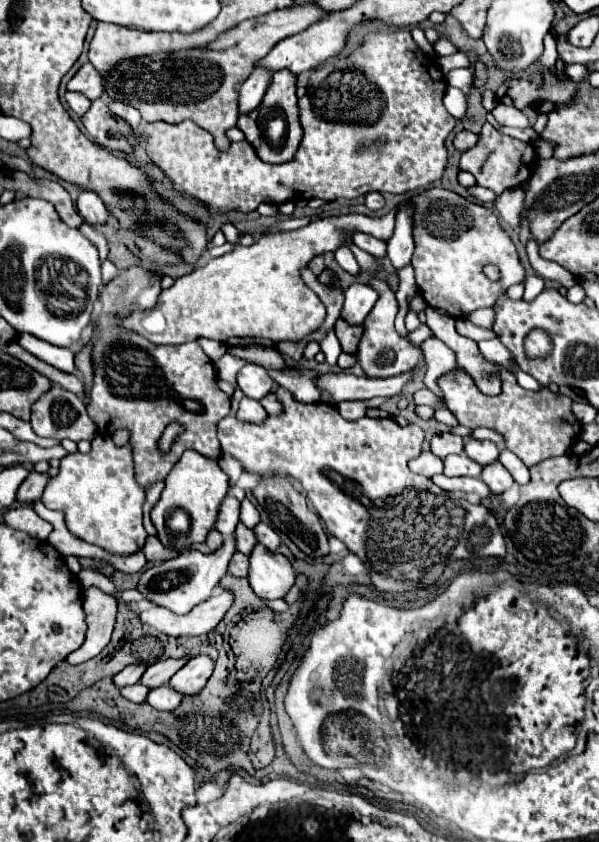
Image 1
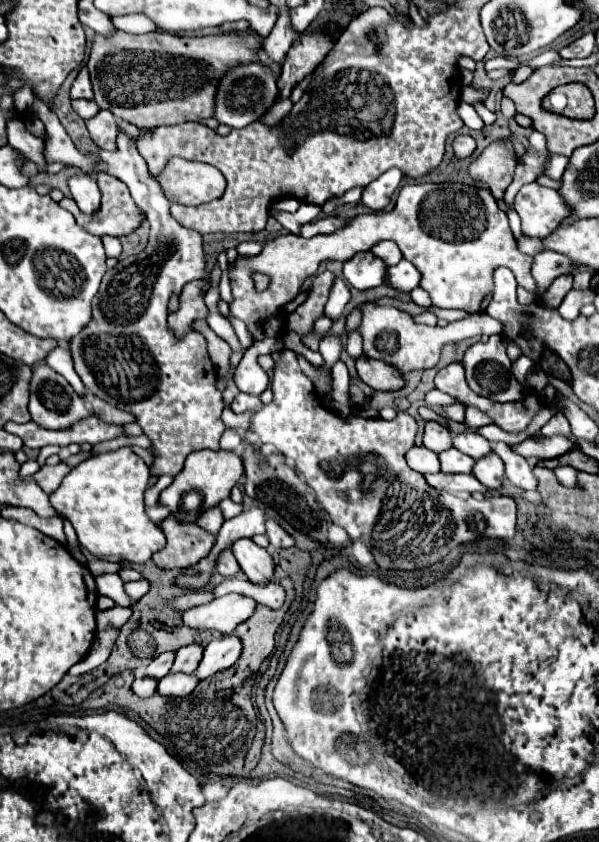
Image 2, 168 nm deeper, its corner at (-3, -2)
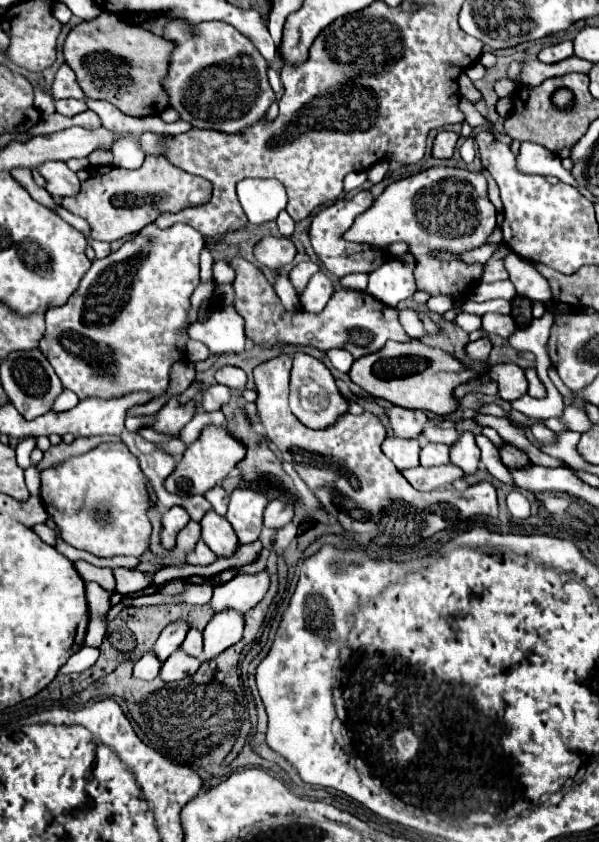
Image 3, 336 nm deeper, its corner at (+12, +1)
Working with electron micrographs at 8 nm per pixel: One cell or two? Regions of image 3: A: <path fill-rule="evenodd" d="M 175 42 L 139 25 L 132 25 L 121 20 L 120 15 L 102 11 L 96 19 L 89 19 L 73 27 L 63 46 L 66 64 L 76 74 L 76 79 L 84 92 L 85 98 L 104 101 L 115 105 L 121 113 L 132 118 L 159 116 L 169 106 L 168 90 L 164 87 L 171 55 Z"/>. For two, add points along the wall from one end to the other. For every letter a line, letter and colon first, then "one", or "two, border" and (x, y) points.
A: one

